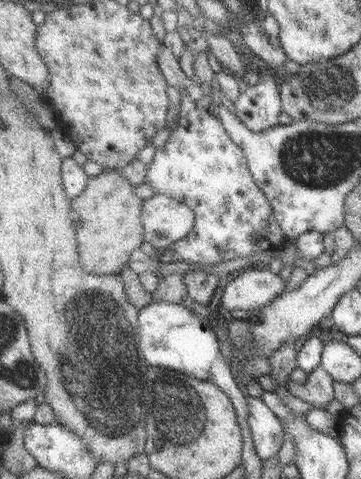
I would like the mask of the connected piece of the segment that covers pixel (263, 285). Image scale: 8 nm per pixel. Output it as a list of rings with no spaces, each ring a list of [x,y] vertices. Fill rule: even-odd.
[[[266,266],[246,267],[230,281],[221,298],[224,314],[233,310],[258,310],[286,291],[286,281]]]

